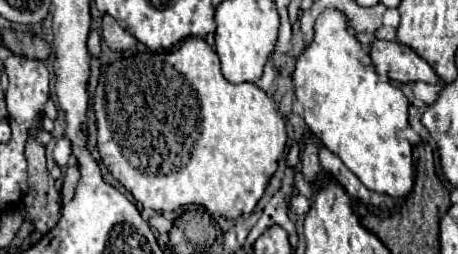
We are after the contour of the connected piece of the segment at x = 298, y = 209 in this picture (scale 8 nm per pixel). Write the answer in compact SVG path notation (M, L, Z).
M293 195L289 199L289 211L295 215L305 215L309 211L309 199L305 199L303 195Z

